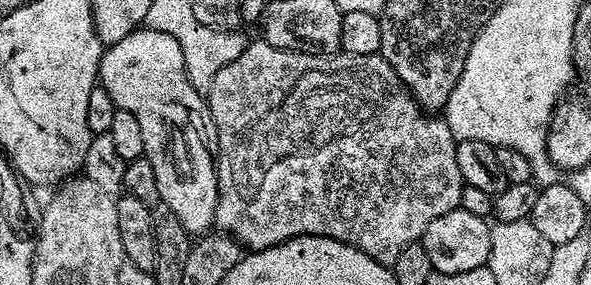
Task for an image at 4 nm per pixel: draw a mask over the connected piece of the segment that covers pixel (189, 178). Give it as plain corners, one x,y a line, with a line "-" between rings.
136,28
122,42
105,47
98,84
114,98
117,108
138,118
144,156
154,166
154,178
158,178
160,203
174,210
189,234
207,233
216,219
218,202
216,161
210,147
214,129
208,101
188,77
182,46
162,30

